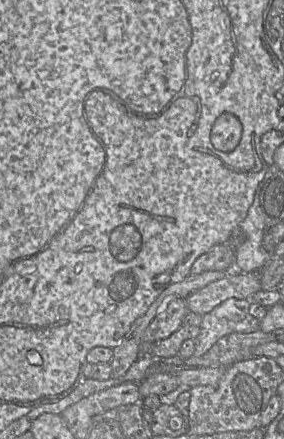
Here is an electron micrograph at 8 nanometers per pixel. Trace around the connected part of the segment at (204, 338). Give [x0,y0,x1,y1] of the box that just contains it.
[194,298,260,356]

